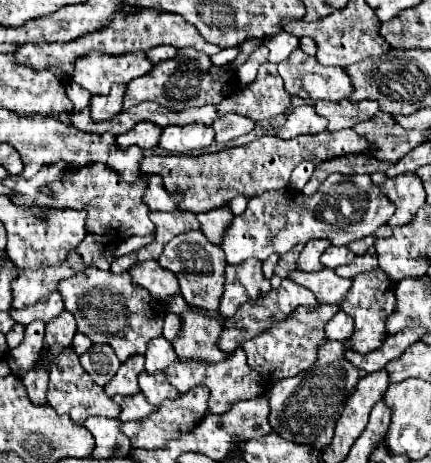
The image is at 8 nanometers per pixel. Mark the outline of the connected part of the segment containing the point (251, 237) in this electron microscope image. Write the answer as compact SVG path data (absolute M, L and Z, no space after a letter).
M329 175L317 193L305 195L299 189L285 187L281 191L269 191L257 199L249 199L247 209L233 219L233 227L229 227L229 235L225 237L223 251L227 255L227 263L243 263L249 257L255 257L259 261L265 261L269 255L283 255L297 243L305 245L311 239L329 239L333 245L349 245L355 239L363 239L367 235L373 235L381 225L389 221L389 217L395 213L395 203L381 193L377 185L371 183L369 175Z

